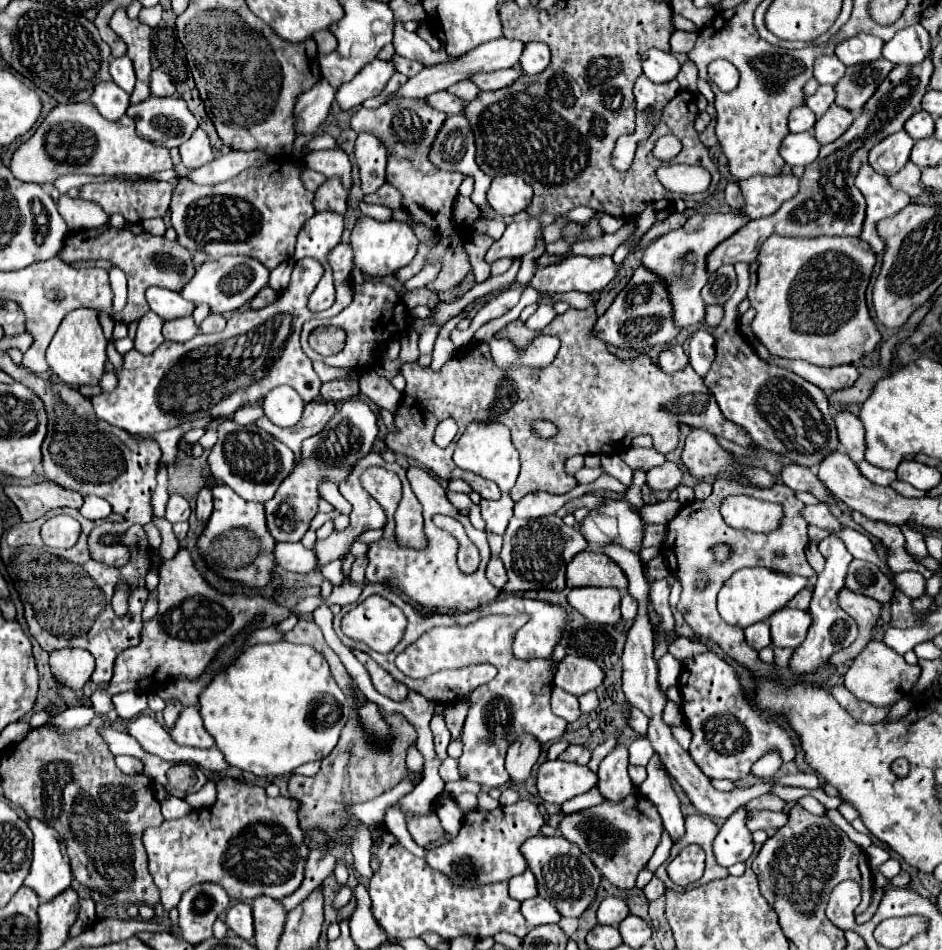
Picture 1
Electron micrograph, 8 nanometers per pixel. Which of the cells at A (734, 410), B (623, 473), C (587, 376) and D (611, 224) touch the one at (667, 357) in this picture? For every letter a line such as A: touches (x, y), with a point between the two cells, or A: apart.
A: apart
B: apart
C: touches (670, 373)
D: apart

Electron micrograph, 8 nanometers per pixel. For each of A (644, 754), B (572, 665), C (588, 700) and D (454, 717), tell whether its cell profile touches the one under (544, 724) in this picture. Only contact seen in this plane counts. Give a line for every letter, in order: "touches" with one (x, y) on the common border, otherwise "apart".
A: apart
B: touches (554, 675)
C: apart
D: touches (463, 721)

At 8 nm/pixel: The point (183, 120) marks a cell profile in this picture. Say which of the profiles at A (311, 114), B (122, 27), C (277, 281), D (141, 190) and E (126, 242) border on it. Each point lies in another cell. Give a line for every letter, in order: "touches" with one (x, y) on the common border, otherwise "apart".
A: apart
B: touches (140, 101)
C: apart
D: apart
E: apart

